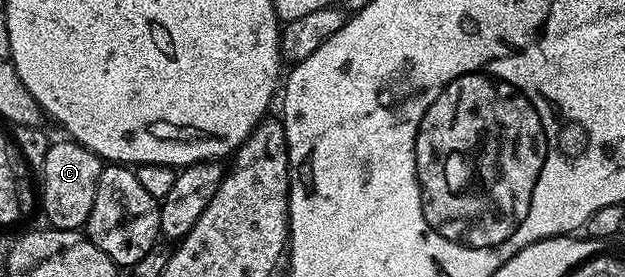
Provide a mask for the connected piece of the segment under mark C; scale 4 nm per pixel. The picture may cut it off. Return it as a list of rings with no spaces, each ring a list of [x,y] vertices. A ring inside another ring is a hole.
[[[69,139],[55,140],[44,154],[43,167],[40,170],[40,209],[46,212],[46,217],[55,229],[81,230],[85,226],[88,215],[92,211],[92,199],[96,199],[96,183],[100,179],[100,171],[104,167],[101,157],[97,157],[88,147]]]

